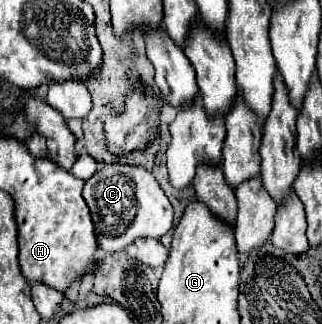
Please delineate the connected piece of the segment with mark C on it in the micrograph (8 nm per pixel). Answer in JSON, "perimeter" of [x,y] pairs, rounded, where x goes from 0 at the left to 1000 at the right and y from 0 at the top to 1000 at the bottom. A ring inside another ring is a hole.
{"perimeter":[[[329,506],[267,562],[261,617],[280,642],[292,710],[304,722],[304,778],[317,784],[385,772],[422,735],[497,735],[534,704],[534,630],[484,549],[447,519]]]}

